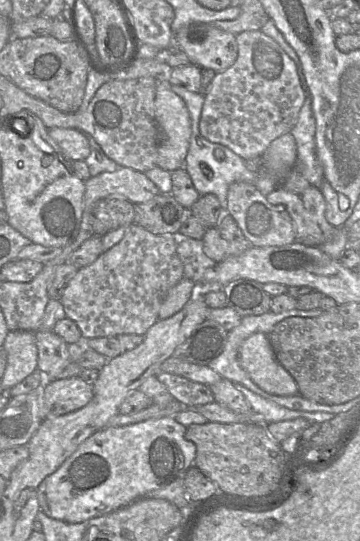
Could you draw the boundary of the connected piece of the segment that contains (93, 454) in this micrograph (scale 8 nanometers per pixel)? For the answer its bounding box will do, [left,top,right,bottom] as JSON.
[37,416,196,523]

